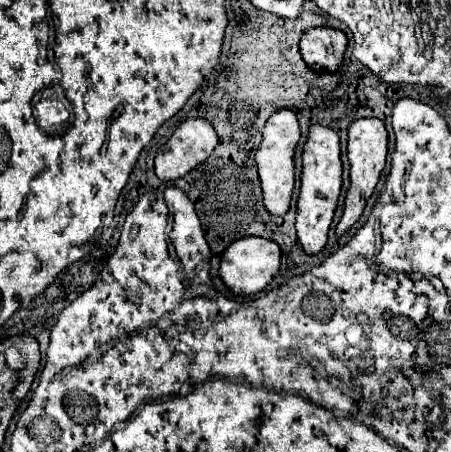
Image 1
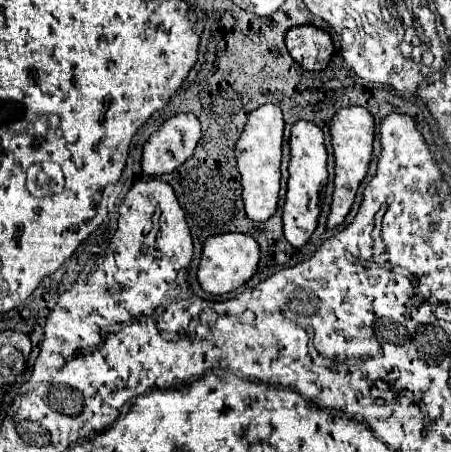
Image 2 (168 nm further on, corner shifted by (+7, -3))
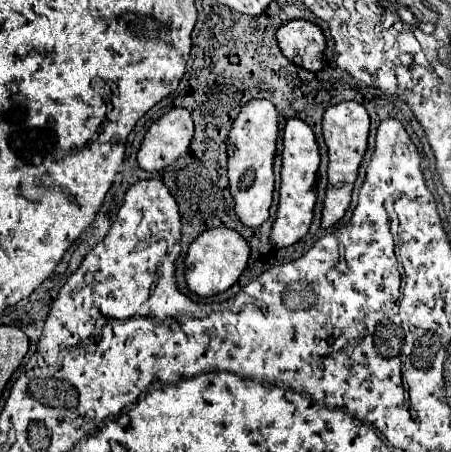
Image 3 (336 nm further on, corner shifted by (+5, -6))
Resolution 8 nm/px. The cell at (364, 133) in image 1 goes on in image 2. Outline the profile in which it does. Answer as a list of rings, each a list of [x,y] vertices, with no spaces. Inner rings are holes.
[[[365,107],[339,109],[331,119],[331,137],[333,137],[333,151],[335,151],[335,191],[333,191],[331,213],[327,219],[327,229],[333,229],[345,221],[355,201],[355,193],[367,175],[373,157],[373,139],[375,139],[371,113]]]

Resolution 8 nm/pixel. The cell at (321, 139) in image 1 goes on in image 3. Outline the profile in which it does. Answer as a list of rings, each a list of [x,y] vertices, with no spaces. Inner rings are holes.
[[[289,118],[283,128],[283,164],[281,164],[281,188],[279,188],[279,208],[277,220],[271,226],[269,242],[275,248],[285,248],[301,240],[311,224],[315,208],[315,178],[319,170],[319,146],[315,142],[313,130],[299,118]]]

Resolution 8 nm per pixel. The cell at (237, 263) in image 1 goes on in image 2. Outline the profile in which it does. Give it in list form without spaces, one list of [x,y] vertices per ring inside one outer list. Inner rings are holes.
[[[215,235],[205,243],[201,253],[201,263],[197,271],[197,279],[203,287],[203,291],[213,295],[225,295],[239,287],[243,287],[257,271],[259,267],[259,245],[249,235]]]

